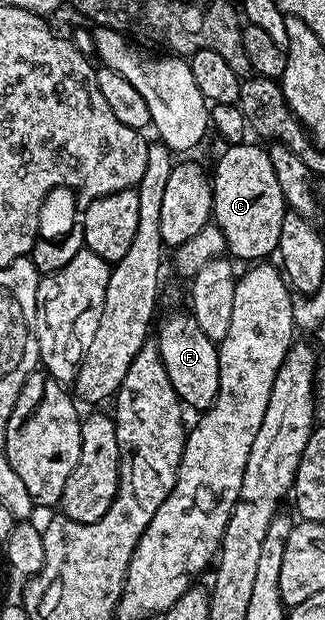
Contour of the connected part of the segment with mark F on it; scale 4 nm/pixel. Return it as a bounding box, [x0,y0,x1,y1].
[155,313,219,412]

